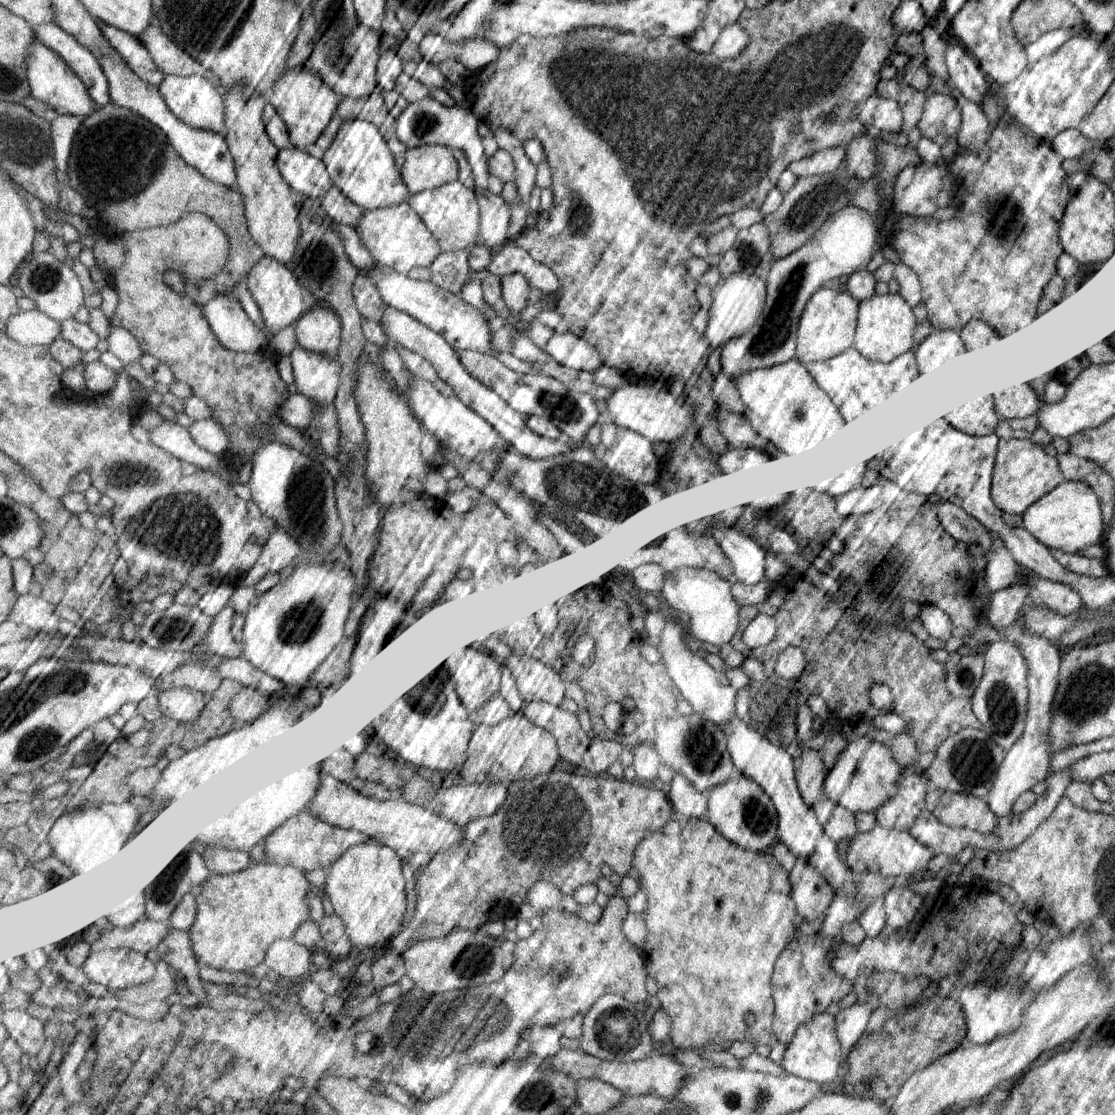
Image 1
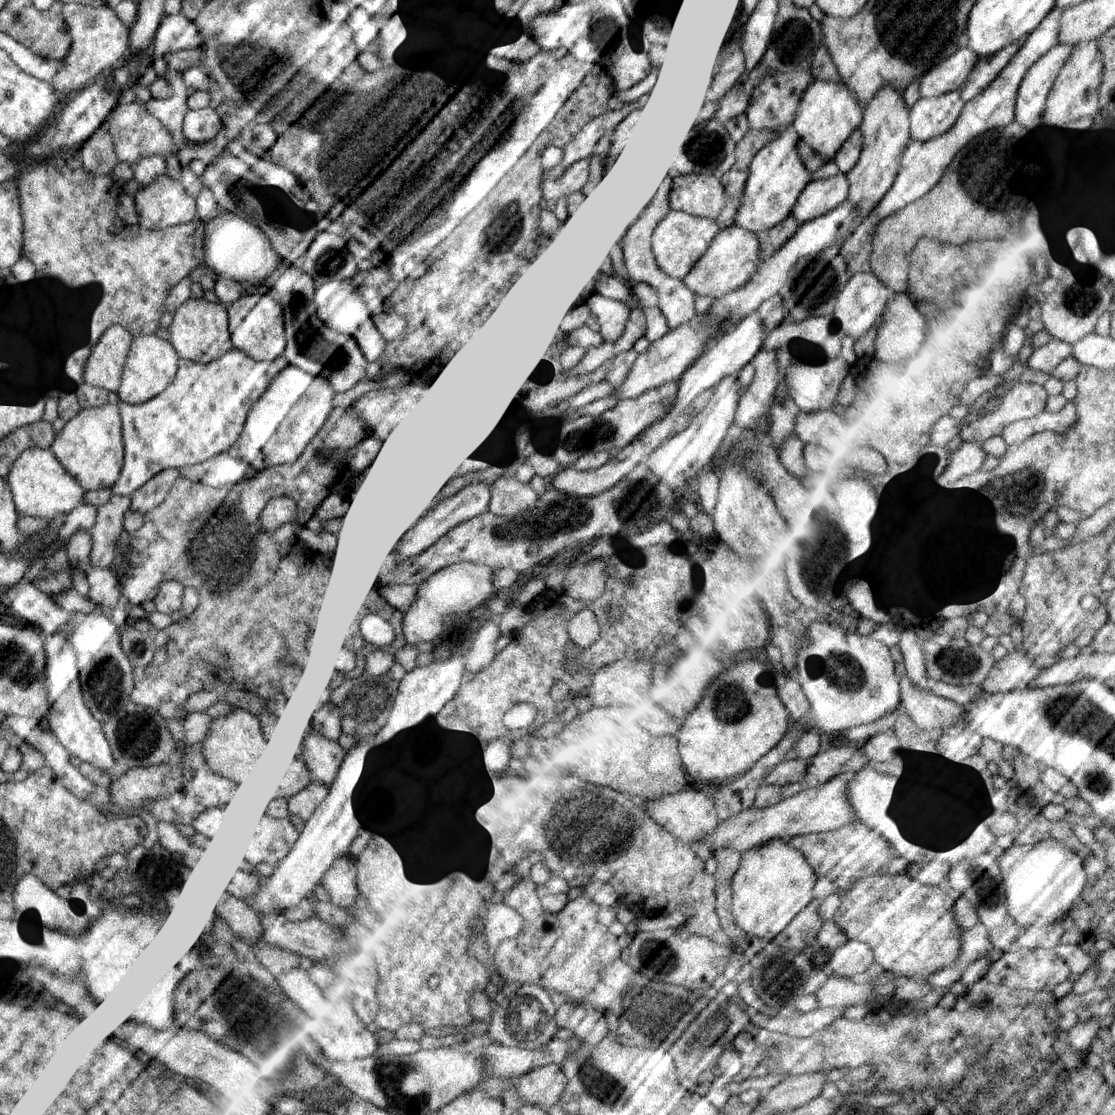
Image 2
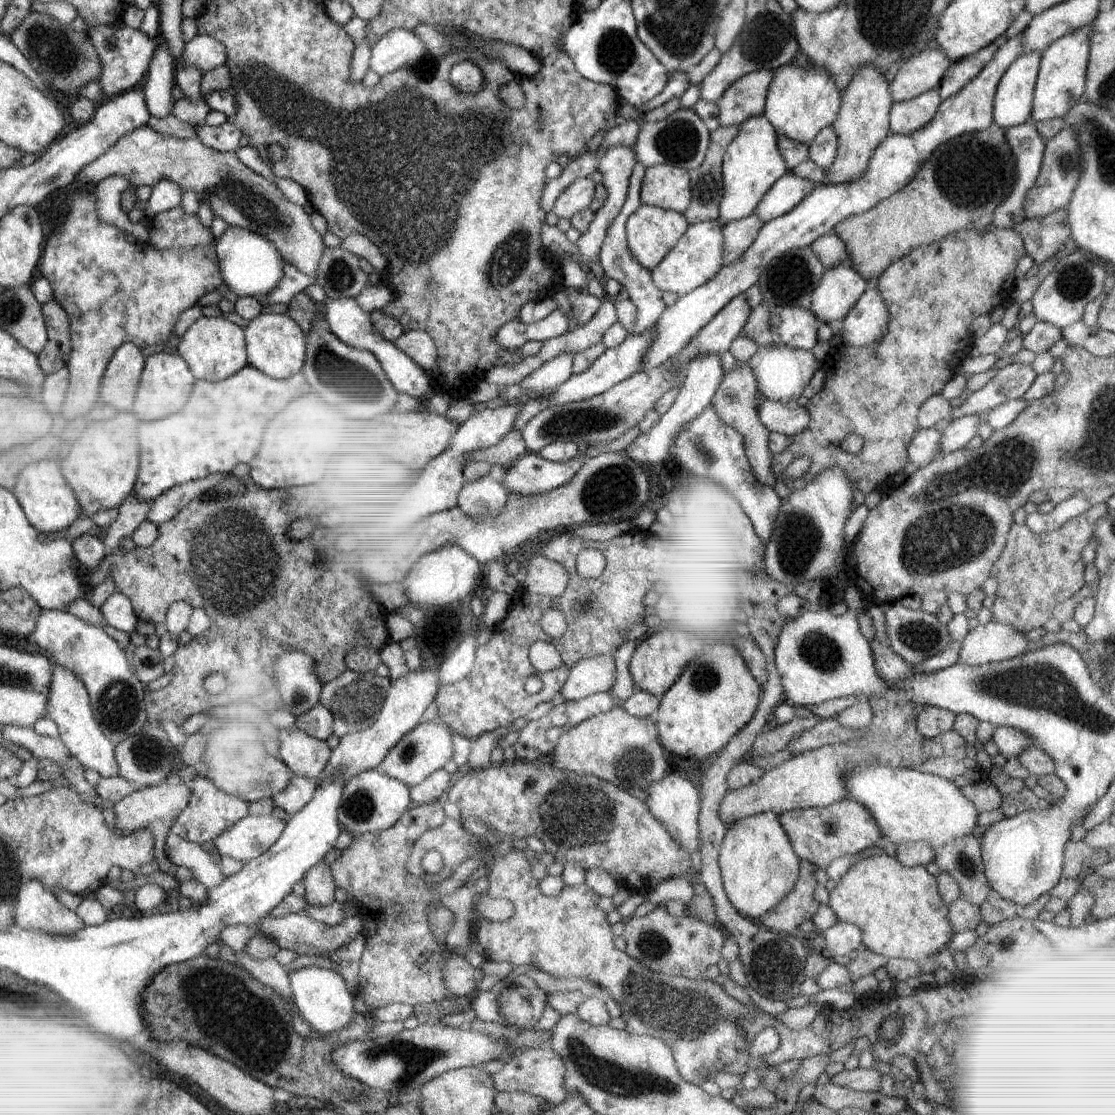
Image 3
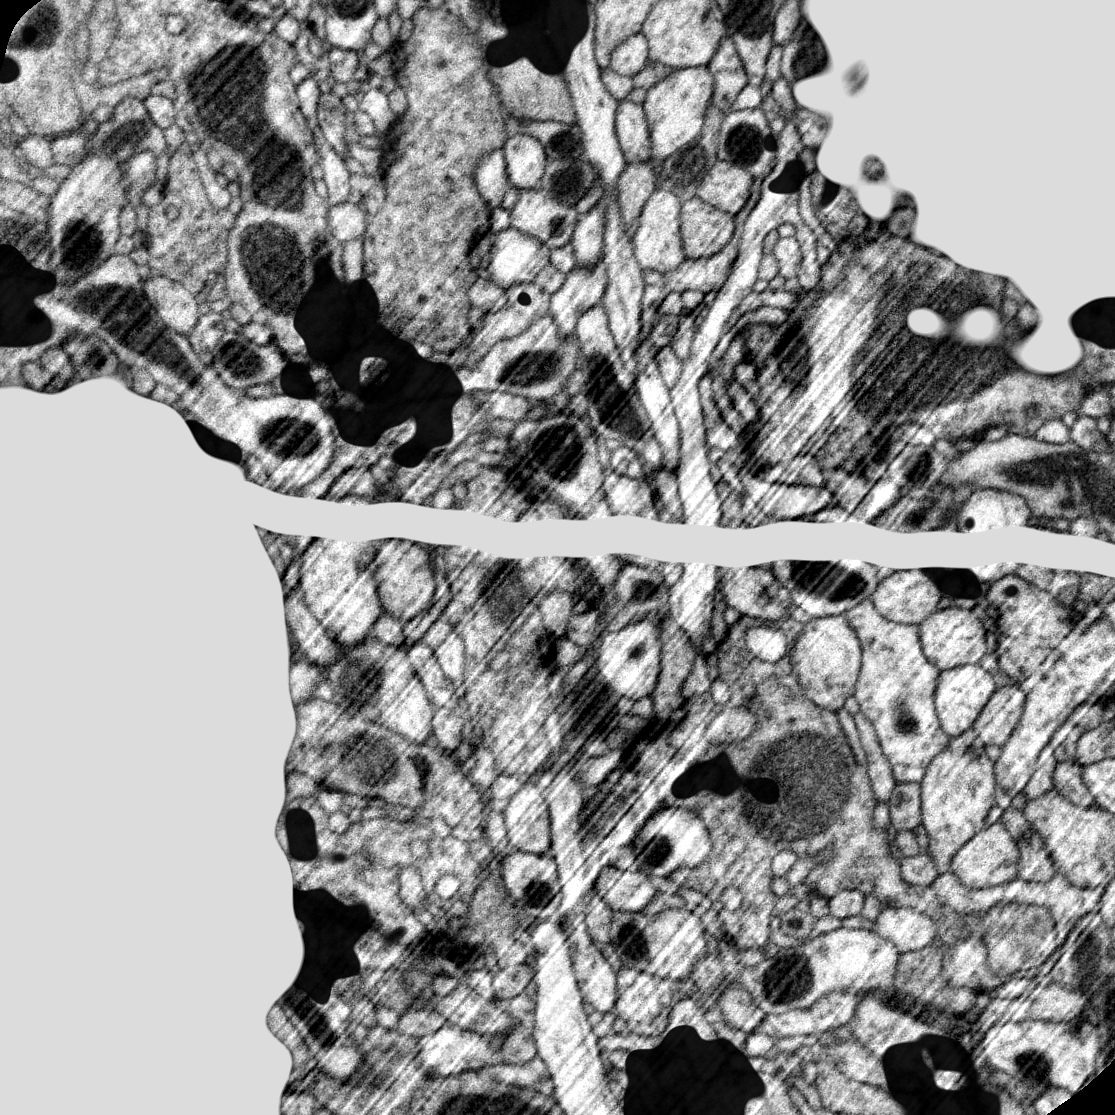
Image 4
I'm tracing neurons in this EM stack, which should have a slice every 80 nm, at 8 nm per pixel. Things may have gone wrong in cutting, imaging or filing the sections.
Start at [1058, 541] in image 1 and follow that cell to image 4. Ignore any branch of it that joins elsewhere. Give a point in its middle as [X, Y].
[990, 860]

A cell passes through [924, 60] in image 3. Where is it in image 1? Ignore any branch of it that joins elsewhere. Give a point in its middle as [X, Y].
[172, 59]

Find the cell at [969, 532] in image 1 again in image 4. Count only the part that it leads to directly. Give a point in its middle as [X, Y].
[880, 773]

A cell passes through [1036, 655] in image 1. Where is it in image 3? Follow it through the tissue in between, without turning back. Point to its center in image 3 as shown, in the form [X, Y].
[69, 706]

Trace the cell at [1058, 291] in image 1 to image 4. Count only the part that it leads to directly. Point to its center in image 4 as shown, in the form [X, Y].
[1064, 742]

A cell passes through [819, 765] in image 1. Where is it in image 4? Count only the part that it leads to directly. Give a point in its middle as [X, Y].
[621, 891]

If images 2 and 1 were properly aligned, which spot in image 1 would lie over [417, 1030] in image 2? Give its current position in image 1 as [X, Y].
[734, 1046]

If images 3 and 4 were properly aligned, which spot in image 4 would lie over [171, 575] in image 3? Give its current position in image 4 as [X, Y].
[833, 838]

